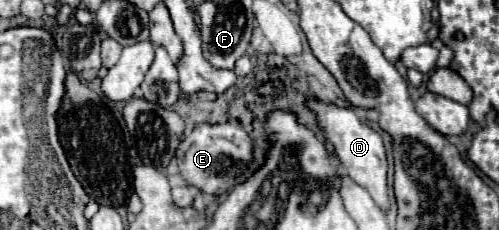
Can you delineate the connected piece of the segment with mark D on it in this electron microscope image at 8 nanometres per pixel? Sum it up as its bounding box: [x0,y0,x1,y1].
[308,100,390,212]

